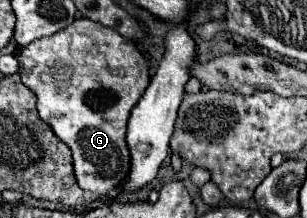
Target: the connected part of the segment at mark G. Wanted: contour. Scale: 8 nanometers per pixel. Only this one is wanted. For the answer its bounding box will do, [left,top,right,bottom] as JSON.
[20,18,150,196]

